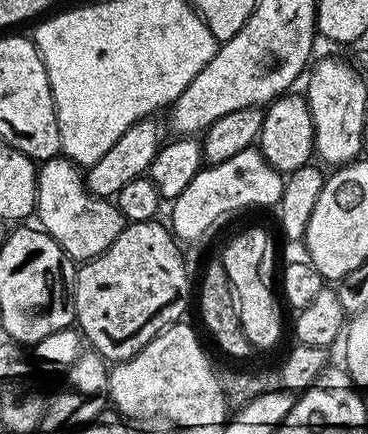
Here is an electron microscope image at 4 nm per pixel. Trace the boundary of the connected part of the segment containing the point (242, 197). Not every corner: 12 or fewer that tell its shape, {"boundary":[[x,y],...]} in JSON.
{"boundary":[[257,147],[201,169],[169,205],[179,241],[245,208],[273,209],[283,173]]}

